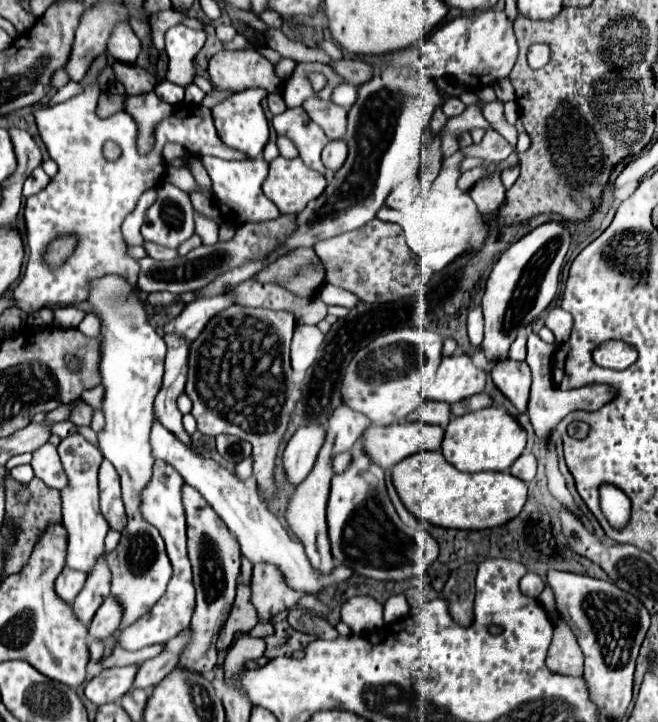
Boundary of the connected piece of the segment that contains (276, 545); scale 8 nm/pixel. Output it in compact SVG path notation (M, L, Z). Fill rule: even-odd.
M152 421L150 443L152 443L152 457L154 459L162 459L162 461L170 463L184 477L184 483L188 483L188 485L192 485L194 489L200 491L200 495L208 501L208 505L226 523L230 533L238 539L242 553L252 563L264 561L264 563L278 565L292 589L300 589L300 591L316 595L324 587L328 587L332 583L338 583L338 581L344 581L354 573L346 565L334 567L330 575L316 573L310 567L310 561L308 561L300 541L290 537L286 527L268 511L266 503L260 499L260 495L256 493L256 489L252 485L248 487L244 481L236 479L228 469L220 467L216 461L204 459L204 457L196 455L194 451L190 451L182 441L176 441L176 437L168 429L164 429L164 425L160 425L160 421Z

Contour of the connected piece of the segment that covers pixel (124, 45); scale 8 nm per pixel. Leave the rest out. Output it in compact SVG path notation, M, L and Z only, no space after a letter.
M120 23L112 29L112 35L108 39L108 51L118 61L136 61L140 53L140 39L134 35L130 23Z

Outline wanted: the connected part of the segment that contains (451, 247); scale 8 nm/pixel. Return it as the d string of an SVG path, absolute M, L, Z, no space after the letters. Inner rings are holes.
M454 153L452 157L448 157L448 159L444 159L444 161L442 161L442 169L440 169L440 173L436 175L436 181L424 181L424 179L420 177L420 168L419 168L418 178L416 177L416 194L422 194L421 198L423 199L424 196L427 195L428 191L430 190L430 195L428 195L428 201L426 201L426 205L422 207L422 211L420 211L420 215L418 215L418 217L420 217L418 221L414 221L415 218L417 220L417 207L415 208L415 206L409 206L409 200L404 201L404 207L402 207L402 209L394 209L394 207L388 207L385 201L384 209L380 209L380 213L376 215L376 217L378 217L380 221L384 221L384 223L396 223L396 225L400 225L400 227L402 227L402 233L404 233L404 241L406 241L406 245L408 245L408 247L410 247L410 249L414 251L414 255L416 255L416 257L420 255L420 257L424 259L424 263L428 265L428 266L422 266L422 269L424 269L424 273L428 275L428 281L430 281L430 279L432 278L432 275L434 274L433 271L440 271L440 269L444 269L444 267L446 267L446 265L448 265L450 261L454 261L456 257L460 257L460 255L462 255L462 253L466 253L468 249L480 249L480 247L482 247L482 243L484 243L484 237L486 237L486 229L482 227L482 215L478 213L478 209L476 209L476 205L474 205L474 201L472 201L472 197L470 197L470 193L466 193L466 191L460 191L460 189L456 187L456 179L460 177L460 171L458 171L458 163L460 163L462 159L464 159L464 157L462 157L460 153Z

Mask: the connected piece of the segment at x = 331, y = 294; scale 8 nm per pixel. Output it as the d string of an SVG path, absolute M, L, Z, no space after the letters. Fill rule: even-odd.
M322 285L318 291L318 297L326 303L326 305L342 305L352 309L358 303L358 297L354 293L348 293L346 289L340 289L336 285Z

